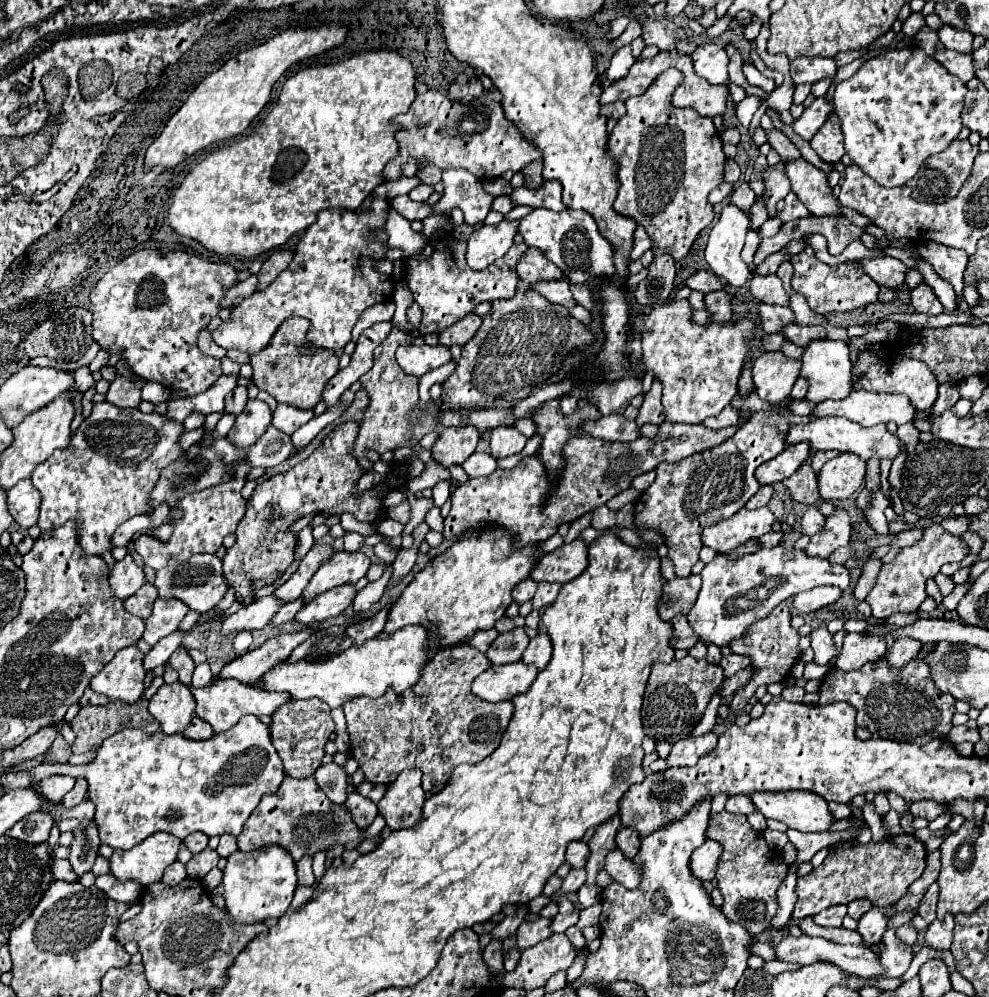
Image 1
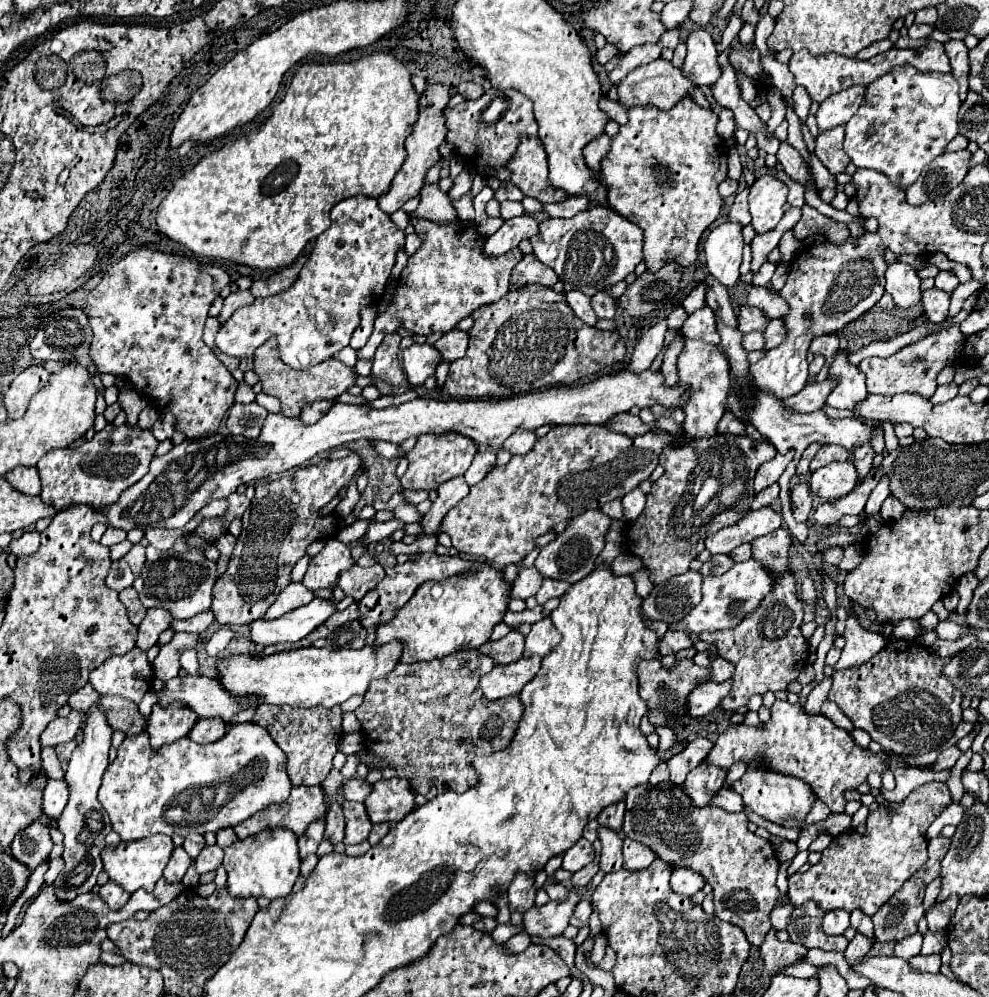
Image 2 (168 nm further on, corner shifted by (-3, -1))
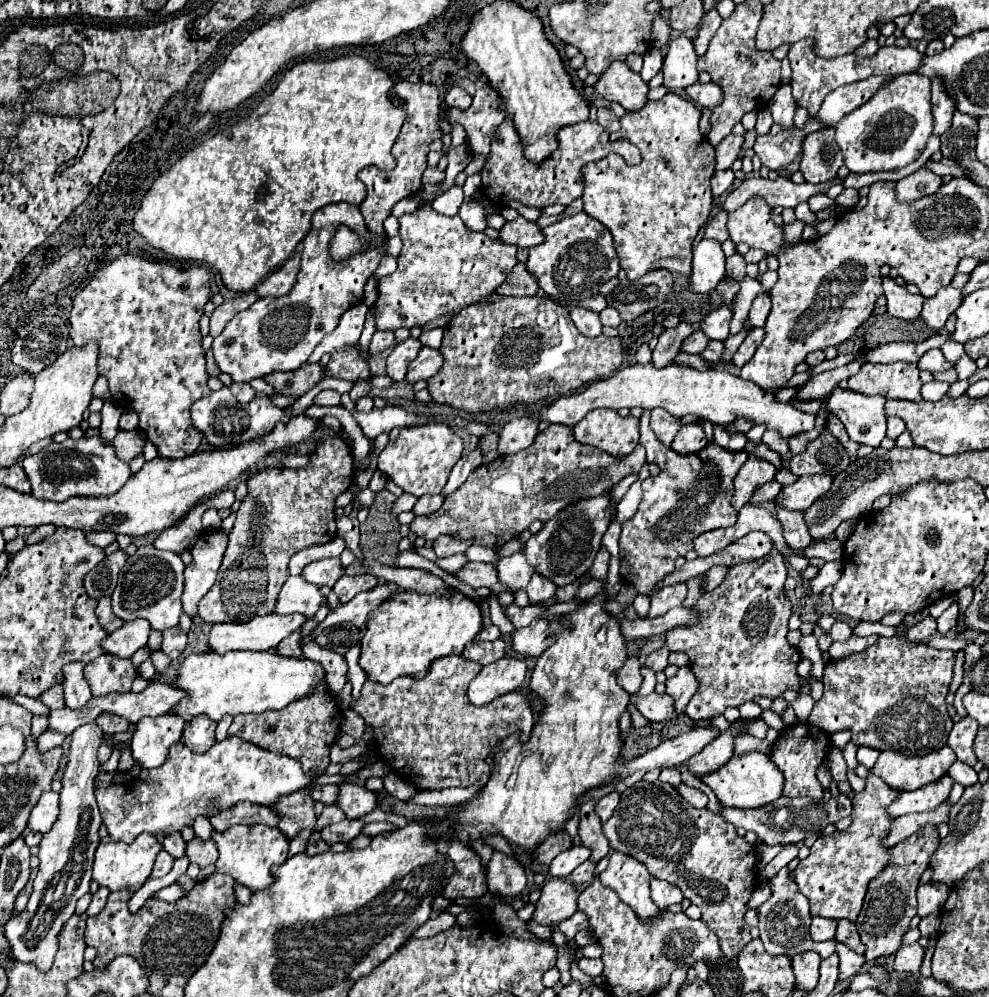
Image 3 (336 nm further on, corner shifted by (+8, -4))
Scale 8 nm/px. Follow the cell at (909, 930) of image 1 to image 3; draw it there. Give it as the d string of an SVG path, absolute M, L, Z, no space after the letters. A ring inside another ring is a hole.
M926 824L918 828L912 836L890 848L888 868L884 868L884 872L880 872L880 876L876 876L872 884L868 884L868 896L864 898L864 906L856 920L858 934L862 938L862 944L866 946L864 958L868 962L880 956L896 954L902 946L902 936L906 934L910 920L916 916L916 888L920 876L930 866L930 856L934 854L938 844L940 838L936 824Z

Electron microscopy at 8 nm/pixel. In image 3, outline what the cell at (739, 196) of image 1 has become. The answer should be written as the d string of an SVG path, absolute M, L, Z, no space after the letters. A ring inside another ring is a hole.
M718 212L712 220L710 220L710 224L706 226L706 230L704 230L704 238L708 238L708 240L716 240L716 242L724 242L724 240L728 240L728 228L726 228L726 220L728 220L728 212Z

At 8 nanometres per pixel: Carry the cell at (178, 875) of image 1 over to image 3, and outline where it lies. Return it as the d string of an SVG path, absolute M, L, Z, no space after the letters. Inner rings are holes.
M162 850L162 852L158 854L158 858L156 858L156 862L154 862L152 878L160 878L160 876L168 874L168 872L170 872L170 868L172 868L172 862L174 862L174 858L172 858L166 850Z

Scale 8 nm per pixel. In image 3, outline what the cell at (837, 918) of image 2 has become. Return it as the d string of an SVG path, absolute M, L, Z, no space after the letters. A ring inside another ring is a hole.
M812 918L812 924L810 924L810 936L812 936L812 940L816 940L816 942L834 940L834 932L836 932L836 920Z

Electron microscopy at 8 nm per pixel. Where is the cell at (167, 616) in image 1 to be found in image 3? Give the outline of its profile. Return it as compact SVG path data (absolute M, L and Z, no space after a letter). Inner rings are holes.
M132 620L124 622L122 628L108 634L104 638L104 652L114 654L120 658L130 658L138 648L142 648L148 642L150 624L146 620Z

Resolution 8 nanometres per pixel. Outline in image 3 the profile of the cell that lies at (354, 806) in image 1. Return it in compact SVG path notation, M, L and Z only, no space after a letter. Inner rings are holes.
M326 806L326 808L322 810L322 814L318 816L314 830L320 832L320 830L326 828L328 824L332 824L332 822L342 822L344 818L346 818L346 816L344 816L344 812L340 812L340 808L336 808L336 806Z

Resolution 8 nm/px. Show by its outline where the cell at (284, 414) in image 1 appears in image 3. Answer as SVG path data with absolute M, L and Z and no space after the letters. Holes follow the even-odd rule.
M324 390L314 400L316 406L338 406L340 404L340 392L336 390Z

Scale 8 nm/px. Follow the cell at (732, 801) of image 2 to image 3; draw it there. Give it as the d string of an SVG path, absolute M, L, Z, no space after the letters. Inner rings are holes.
M686 784L676 786L676 790L678 790L678 792L680 792L680 796L684 796L684 800L688 800L694 808L706 808L708 798L706 798L706 794L704 794L702 790L690 788L690 786L686 786Z

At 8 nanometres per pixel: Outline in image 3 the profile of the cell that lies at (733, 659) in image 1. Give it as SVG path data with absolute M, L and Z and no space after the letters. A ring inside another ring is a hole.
M684 666L676 672L676 676L666 680L666 694L674 698L674 708L676 714L682 714L686 704L690 702L690 698L696 694L698 690L698 680L692 672L690 666Z

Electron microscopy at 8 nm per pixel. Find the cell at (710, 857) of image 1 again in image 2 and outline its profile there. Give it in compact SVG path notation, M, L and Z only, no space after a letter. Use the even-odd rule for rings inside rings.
M673 869L671 889L675 889L677 893L691 897L703 887L705 887L705 881L701 873L695 873L693 869Z

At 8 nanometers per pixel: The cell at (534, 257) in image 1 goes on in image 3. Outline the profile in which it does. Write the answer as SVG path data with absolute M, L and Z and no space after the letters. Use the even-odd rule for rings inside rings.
M520 262L506 276L506 280L502 282L502 286L496 288L496 294L500 294L500 296L516 296L516 298L518 296L532 296L536 292L538 292L536 280L526 270L526 264L520 264Z

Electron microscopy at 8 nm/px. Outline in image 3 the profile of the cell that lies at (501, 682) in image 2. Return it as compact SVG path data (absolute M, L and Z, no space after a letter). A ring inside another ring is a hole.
M500 658L480 670L468 686L468 698L474 706L492 702L494 698L514 692L526 678L526 664L518 658Z

